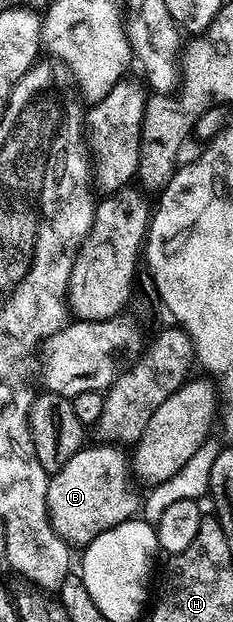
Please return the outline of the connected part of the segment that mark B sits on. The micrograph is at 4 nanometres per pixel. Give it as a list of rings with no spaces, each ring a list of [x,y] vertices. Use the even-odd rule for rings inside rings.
[[[99,441],[96,447],[84,445],[80,447],[60,471],[54,472],[47,481],[47,512],[51,518],[51,524],[56,533],[75,549],[82,549],[88,543],[94,541],[101,533],[121,525],[126,519],[136,518],[141,507],[141,495],[135,492],[131,484],[133,467],[129,462],[122,446],[112,445],[107,441]]]

